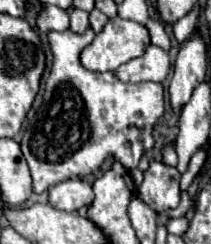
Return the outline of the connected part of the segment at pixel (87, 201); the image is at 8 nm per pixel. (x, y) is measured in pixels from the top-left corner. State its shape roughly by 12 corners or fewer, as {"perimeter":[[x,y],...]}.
{"perimeter":[[78,178],[48,190],[48,202],[64,212],[92,204],[92,186]]}

